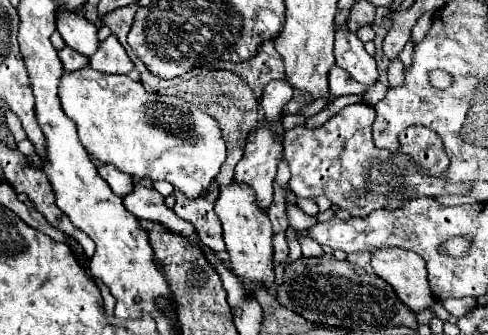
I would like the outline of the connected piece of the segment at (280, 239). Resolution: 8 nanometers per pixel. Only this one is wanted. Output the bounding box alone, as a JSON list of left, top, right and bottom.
[274,234,288,262]

